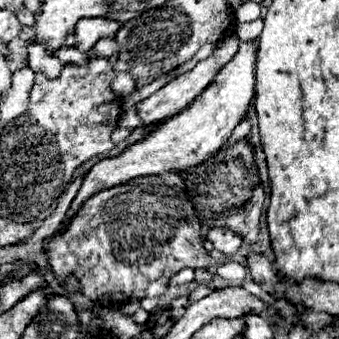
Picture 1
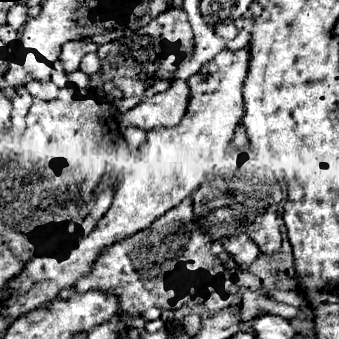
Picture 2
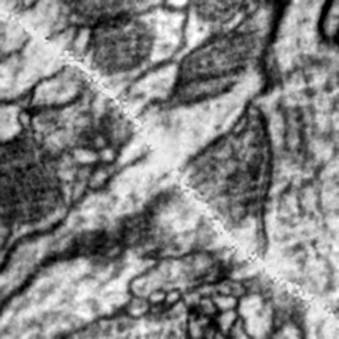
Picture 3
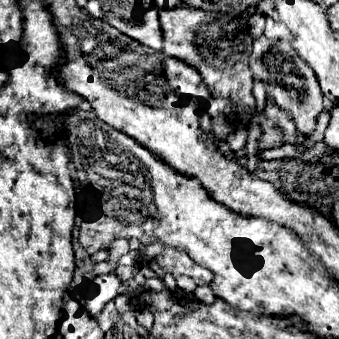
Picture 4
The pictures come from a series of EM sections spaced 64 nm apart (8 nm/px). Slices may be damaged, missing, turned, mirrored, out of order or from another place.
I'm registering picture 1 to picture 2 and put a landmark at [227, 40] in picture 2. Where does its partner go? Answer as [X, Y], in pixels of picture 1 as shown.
[247, 19]

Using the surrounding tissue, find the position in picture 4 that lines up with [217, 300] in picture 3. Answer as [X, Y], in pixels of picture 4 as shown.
[130, 285]

